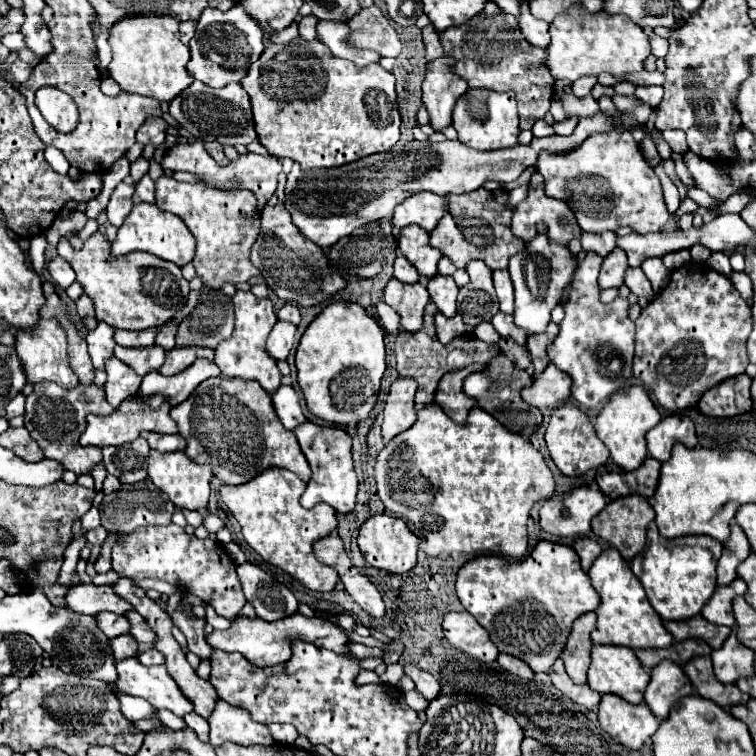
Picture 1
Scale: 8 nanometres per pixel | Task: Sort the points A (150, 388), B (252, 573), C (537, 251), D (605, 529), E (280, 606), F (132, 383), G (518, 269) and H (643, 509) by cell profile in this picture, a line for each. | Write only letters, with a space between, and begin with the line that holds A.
A
B E
C G
D H
F

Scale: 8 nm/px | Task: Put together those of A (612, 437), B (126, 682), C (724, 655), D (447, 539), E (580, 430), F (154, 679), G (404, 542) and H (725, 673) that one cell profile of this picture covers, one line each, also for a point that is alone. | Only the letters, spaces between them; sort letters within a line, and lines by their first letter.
A
B F
C H
D
E
G

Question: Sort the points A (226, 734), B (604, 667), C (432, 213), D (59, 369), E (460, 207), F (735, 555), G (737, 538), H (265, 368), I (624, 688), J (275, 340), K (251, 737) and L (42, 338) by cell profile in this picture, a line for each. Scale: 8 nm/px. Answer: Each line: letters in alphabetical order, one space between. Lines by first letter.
A K
B I
C
D L
E
F G
H
J

